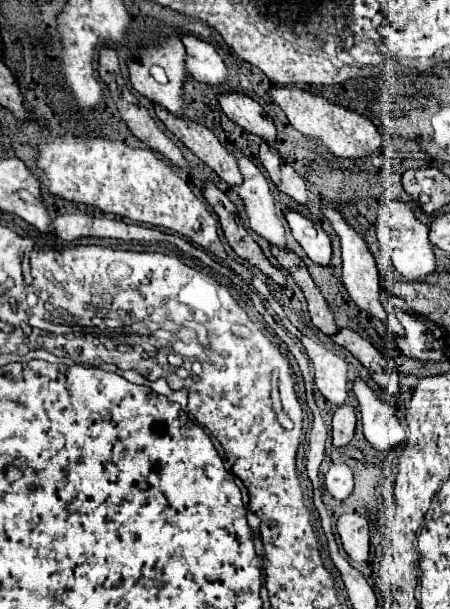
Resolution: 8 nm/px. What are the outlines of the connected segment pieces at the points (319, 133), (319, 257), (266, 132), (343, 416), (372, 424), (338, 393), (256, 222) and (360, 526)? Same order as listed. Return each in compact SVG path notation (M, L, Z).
M274 87L270 91L270 95L282 107L282 111L286 113L290 125L296 131L304 133L306 137L316 139L334 157L344 157L344 159L370 157L382 145L382 137L380 137L378 129L372 125L370 119L360 117L358 113L348 111L340 105L334 105L334 103L330 103L330 101L318 97L318 95L312 95L310 91L302 91L298 87Z
M288 211L286 213L286 221L292 229L294 239L302 245L302 249L306 251L306 255L316 263L316 265L330 265L330 257L332 257L332 249L330 249L330 239L324 233L324 229L316 223L312 223L310 219L302 217L296 211Z
M222 93L218 97L222 111L230 121L240 125L242 129L262 137L268 145L276 145L276 127L272 119L264 113L260 103L242 95L242 93Z
M342 405L332 417L332 443L334 447L344 447L352 441L356 429L356 411L352 405Z
M356 379L354 383L354 393L360 405L366 441L382 453L390 453L398 449L406 435L398 417L394 415L392 405L380 401L374 395L374 391L360 379Z
M298 335L310 363L314 365L314 383L318 391L334 405L342 405L348 399L348 363L326 349L324 345Z
M238 153L236 159L238 159L238 165L240 165L240 173L244 177L244 185L234 187L234 191L244 199L244 209L248 213L250 227L260 237L264 237L270 245L274 245L278 249L288 249L286 231L284 231L284 227L282 227L282 223L276 215L274 197L270 193L266 177L244 155Z
M340 515L338 535L348 557L356 563L364 563L370 555L368 543L368 521L360 515Z

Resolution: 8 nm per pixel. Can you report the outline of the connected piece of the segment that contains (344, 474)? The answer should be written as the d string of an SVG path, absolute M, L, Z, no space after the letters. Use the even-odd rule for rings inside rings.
M336 463L326 471L326 491L336 499L346 499L354 489L354 475L346 463Z

